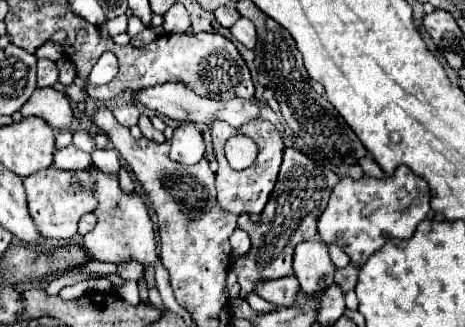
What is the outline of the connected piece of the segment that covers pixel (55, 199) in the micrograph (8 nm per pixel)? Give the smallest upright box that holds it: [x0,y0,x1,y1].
[24,168,98,240]

